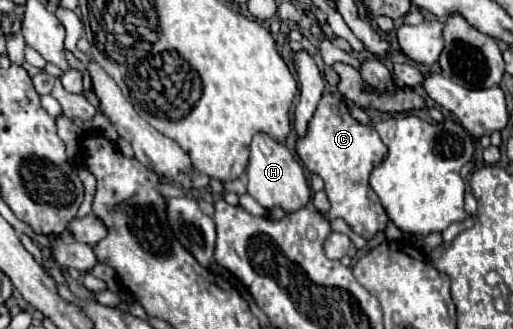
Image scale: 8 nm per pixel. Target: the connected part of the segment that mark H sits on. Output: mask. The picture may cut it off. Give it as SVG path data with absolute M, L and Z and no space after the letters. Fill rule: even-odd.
M257 133L251 141L251 155L247 163L247 193L261 203L265 209L281 207L283 211L291 213L307 205L311 191L299 161L295 161L293 153L287 149L285 143L271 139L267 133Z

